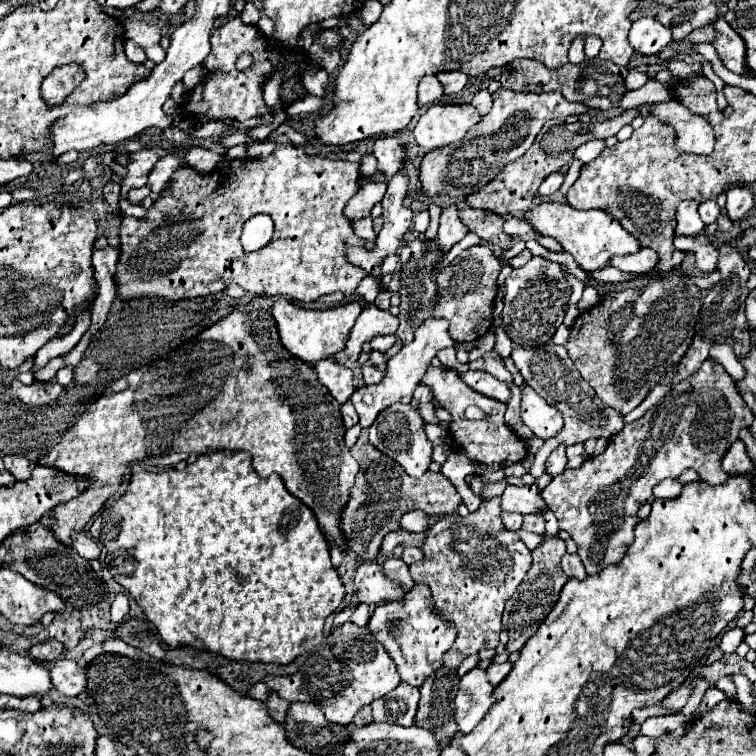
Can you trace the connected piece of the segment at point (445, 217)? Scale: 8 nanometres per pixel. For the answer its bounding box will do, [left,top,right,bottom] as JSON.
[437,206,467,256]

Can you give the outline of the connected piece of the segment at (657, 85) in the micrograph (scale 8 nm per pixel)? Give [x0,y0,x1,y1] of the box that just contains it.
[617,80,673,110]

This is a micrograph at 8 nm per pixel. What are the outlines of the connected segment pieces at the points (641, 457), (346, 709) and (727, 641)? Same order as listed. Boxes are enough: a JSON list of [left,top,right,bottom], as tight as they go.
[[541,360,753,576],[263,624,401,724],[719,628,745,652]]

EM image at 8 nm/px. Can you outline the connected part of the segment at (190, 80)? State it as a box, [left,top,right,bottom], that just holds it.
[182,65,206,89]

